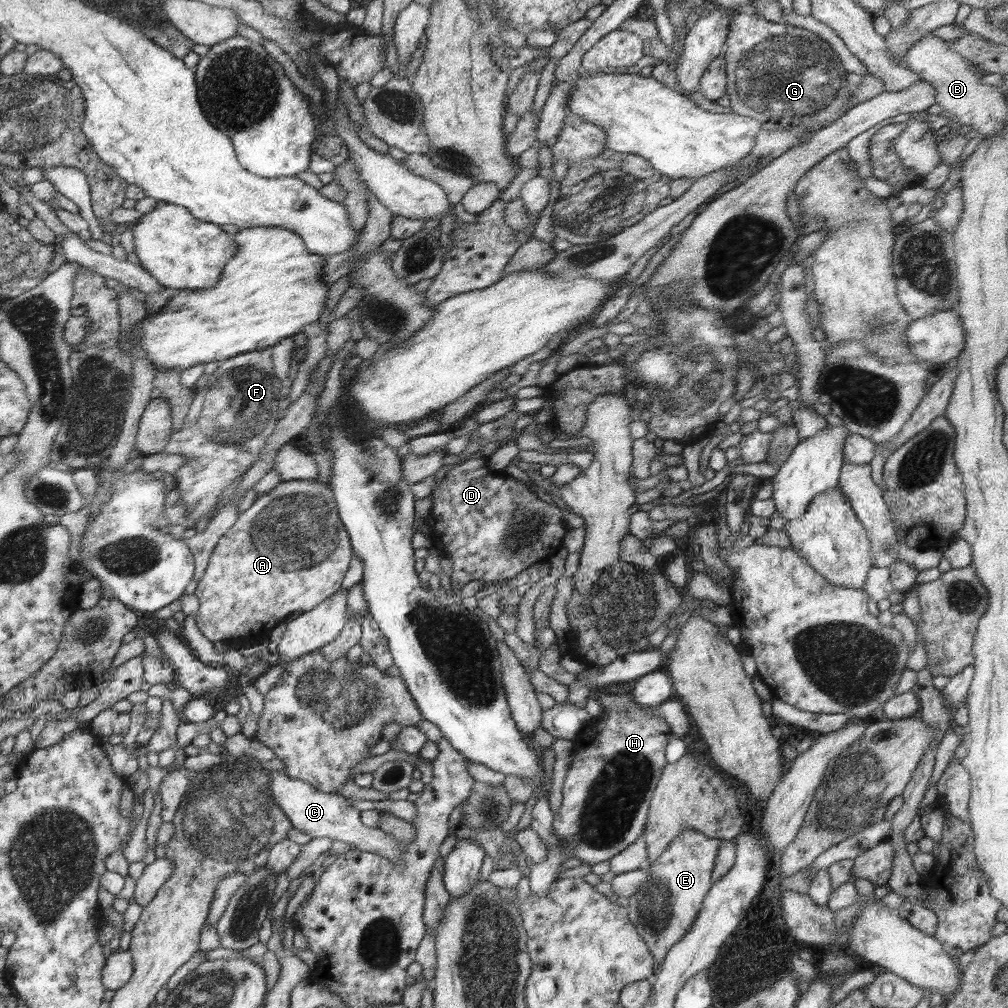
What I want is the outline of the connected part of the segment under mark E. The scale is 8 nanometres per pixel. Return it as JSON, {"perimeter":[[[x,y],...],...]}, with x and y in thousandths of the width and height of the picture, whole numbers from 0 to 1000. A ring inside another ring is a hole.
{"perimeter":[[[678,823],[654,851],[649,854],[642,852],[640,861],[636,861],[644,865],[645,873],[624,890],[625,897],[622,900],[626,912],[632,917],[633,925],[648,944],[650,958],[657,957],[665,940],[684,927],[692,912],[697,893],[707,879],[706,862],[716,834],[698,829],[691,823]]]}

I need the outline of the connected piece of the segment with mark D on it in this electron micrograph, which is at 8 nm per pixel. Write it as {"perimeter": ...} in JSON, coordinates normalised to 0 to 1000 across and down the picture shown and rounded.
{"perimeter":[[[462,455],[447,465],[429,488],[431,496],[425,512],[425,522],[433,527],[433,532],[437,534],[440,544],[443,544],[443,551],[448,555],[448,587],[454,587],[467,575],[480,575],[484,580],[493,575],[511,576],[511,572],[518,571],[522,563],[544,558],[554,545],[562,544],[560,534],[565,528],[565,516],[562,516],[562,508],[555,499],[546,500],[528,491],[526,484],[512,474],[487,468],[477,455]]]}

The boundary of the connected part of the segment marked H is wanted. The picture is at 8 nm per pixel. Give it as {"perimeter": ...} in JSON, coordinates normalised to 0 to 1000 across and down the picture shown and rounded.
{"perimeter":[[[629,694],[600,704],[601,708],[588,712],[568,736],[570,747],[558,781],[558,798],[548,813],[552,829],[563,839],[566,849],[575,851],[577,857],[585,858],[607,852],[640,824],[648,789],[659,762],[664,758],[660,743],[667,728],[657,710],[647,708],[645,701],[639,701]]]}

